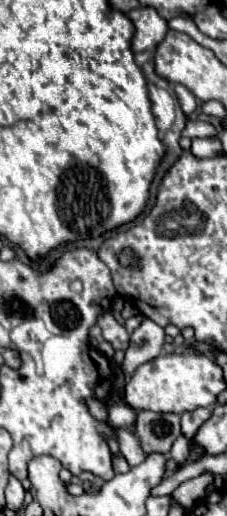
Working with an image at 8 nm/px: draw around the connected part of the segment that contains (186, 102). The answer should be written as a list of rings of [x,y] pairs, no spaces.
[[[176,84],[174,90],[176,90],[176,96],[178,96],[178,100],[180,100],[180,106],[182,106],[184,114],[186,114],[186,116],[192,114],[192,112],[196,110],[196,98],[194,98],[194,94],[192,94],[188,88],[180,86],[180,84]]]

